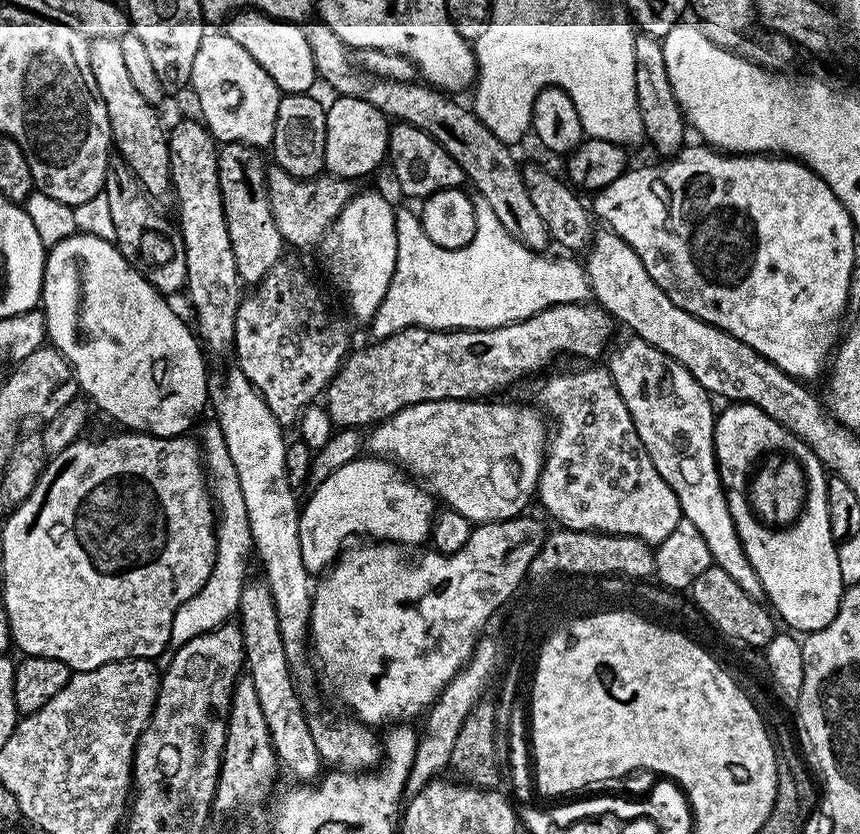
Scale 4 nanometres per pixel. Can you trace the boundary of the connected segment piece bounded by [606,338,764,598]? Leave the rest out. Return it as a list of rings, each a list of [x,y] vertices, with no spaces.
[[[628,339],[632,340],[626,341],[616,353],[613,351],[607,357],[609,360],[606,360],[606,367],[618,386],[618,394],[622,394],[622,402],[626,402],[626,410],[630,410],[630,418],[634,418],[634,430],[638,430],[638,438],[642,438],[642,446],[646,446],[646,454],[650,454],[650,462],[654,462],[654,470],[658,470],[658,474],[666,478],[666,486],[674,490],[680,503],[681,517],[692,522],[706,540],[713,565],[726,570],[726,574],[730,574],[730,578],[734,578],[734,582],[738,582],[738,586],[742,586],[746,594],[763,597],[764,588],[760,585],[754,566],[750,566],[750,558],[746,558],[746,550],[740,544],[740,536],[736,533],[724,497],[714,446],[717,413],[712,412],[713,397],[674,358],[662,354],[662,350],[650,346],[642,339]]]

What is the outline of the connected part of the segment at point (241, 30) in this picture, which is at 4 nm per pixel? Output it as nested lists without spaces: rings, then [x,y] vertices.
[[[237,10],[227,17],[222,31],[234,38],[234,42],[238,42],[238,46],[242,46],[242,50],[246,50],[246,54],[250,54],[266,74],[270,74],[281,93],[311,93],[312,87],[318,84],[308,33],[300,24],[273,20],[271,16],[255,10]]]

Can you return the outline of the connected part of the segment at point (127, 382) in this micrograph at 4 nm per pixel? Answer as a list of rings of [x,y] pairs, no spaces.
[[[77,231],[75,234],[67,236],[62,242],[53,244],[47,249],[44,266],[44,291],[42,293],[42,311],[46,325],[46,336],[51,347],[62,353],[68,359],[68,363],[72,365],[72,369],[76,371],[79,391],[95,407],[97,404],[106,415],[113,416],[125,429],[142,432],[149,436],[184,436],[187,433],[187,428],[192,424],[192,419],[203,410],[204,403],[207,400],[209,403],[208,372],[204,369],[205,353],[202,351],[202,345],[195,331],[189,325],[187,328],[180,321],[179,314],[164,300],[167,299],[156,291],[154,285],[146,282],[146,278],[138,270],[134,270],[130,266],[130,262],[126,262],[126,258],[120,253],[113,241],[103,240],[90,233]]]

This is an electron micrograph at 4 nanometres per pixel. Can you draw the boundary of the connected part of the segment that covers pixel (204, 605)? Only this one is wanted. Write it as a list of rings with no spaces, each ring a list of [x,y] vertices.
[[[219,423],[204,424],[200,428],[198,444],[202,449],[202,463],[210,481],[210,492],[218,505],[216,525],[216,561],[210,570],[210,578],[206,578],[206,586],[194,594],[174,614],[174,622],[170,630],[170,645],[155,660],[159,671],[169,668],[176,649],[190,642],[203,632],[214,630],[220,624],[231,621],[237,615],[240,606],[240,595],[246,583],[244,559],[253,555],[250,522],[246,518],[246,498],[242,498],[242,486],[238,482],[238,470],[234,470],[234,458],[230,458],[230,450],[226,446],[226,438],[222,434]]]

